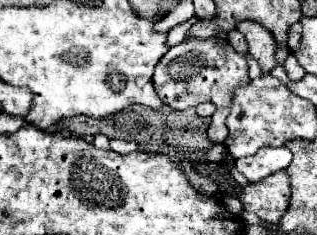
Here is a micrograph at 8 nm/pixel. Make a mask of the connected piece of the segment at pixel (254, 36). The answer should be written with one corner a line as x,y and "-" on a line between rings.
252,20
238,22
236,30
240,30
246,36
248,46
250,46
250,54
256,58
262,72
270,72
276,66
276,60
274,60
276,40
274,40
274,36
270,32
266,32
266,28
262,28
260,24
254,24

